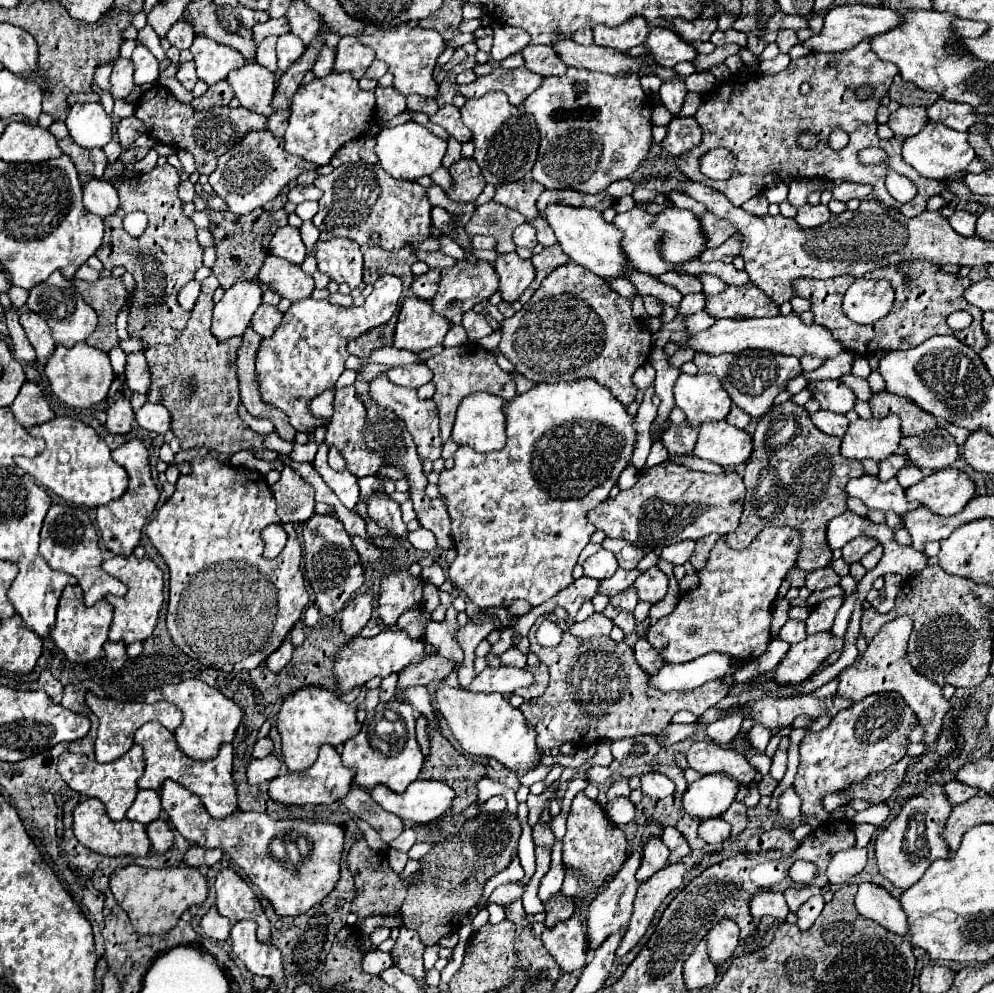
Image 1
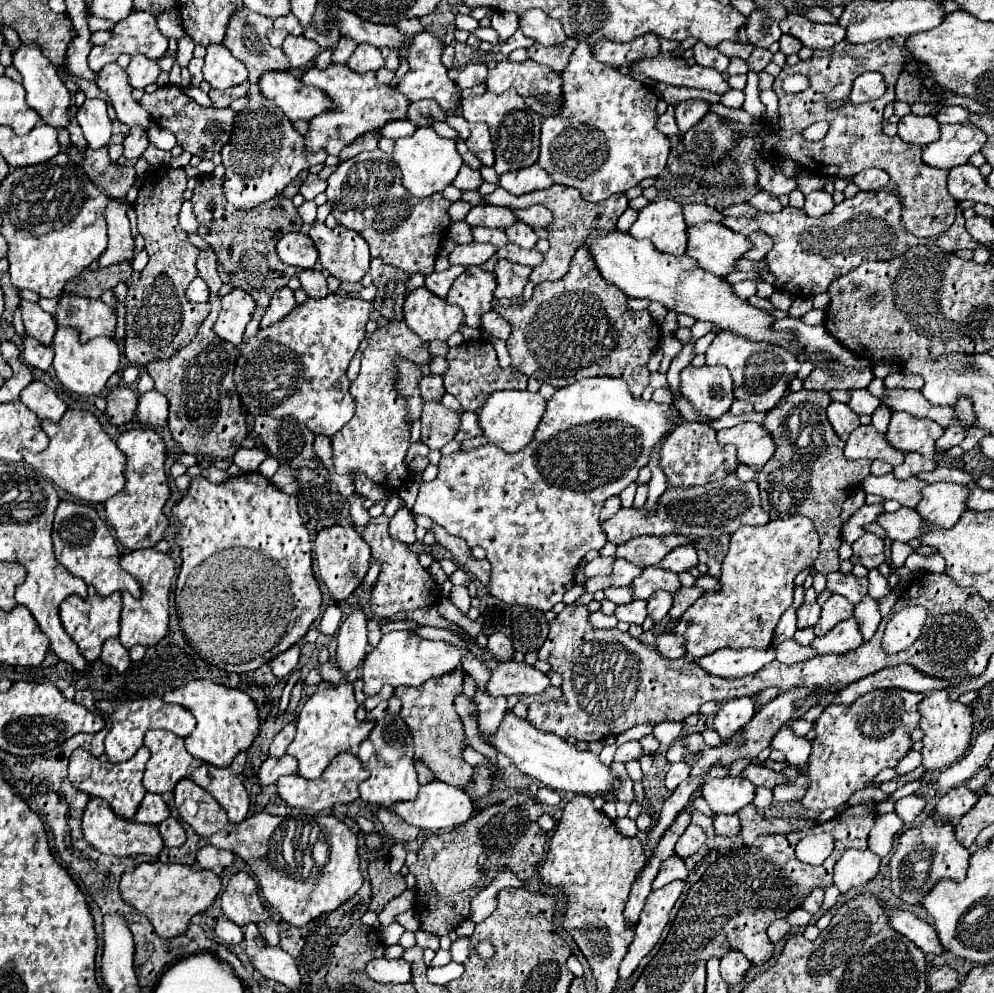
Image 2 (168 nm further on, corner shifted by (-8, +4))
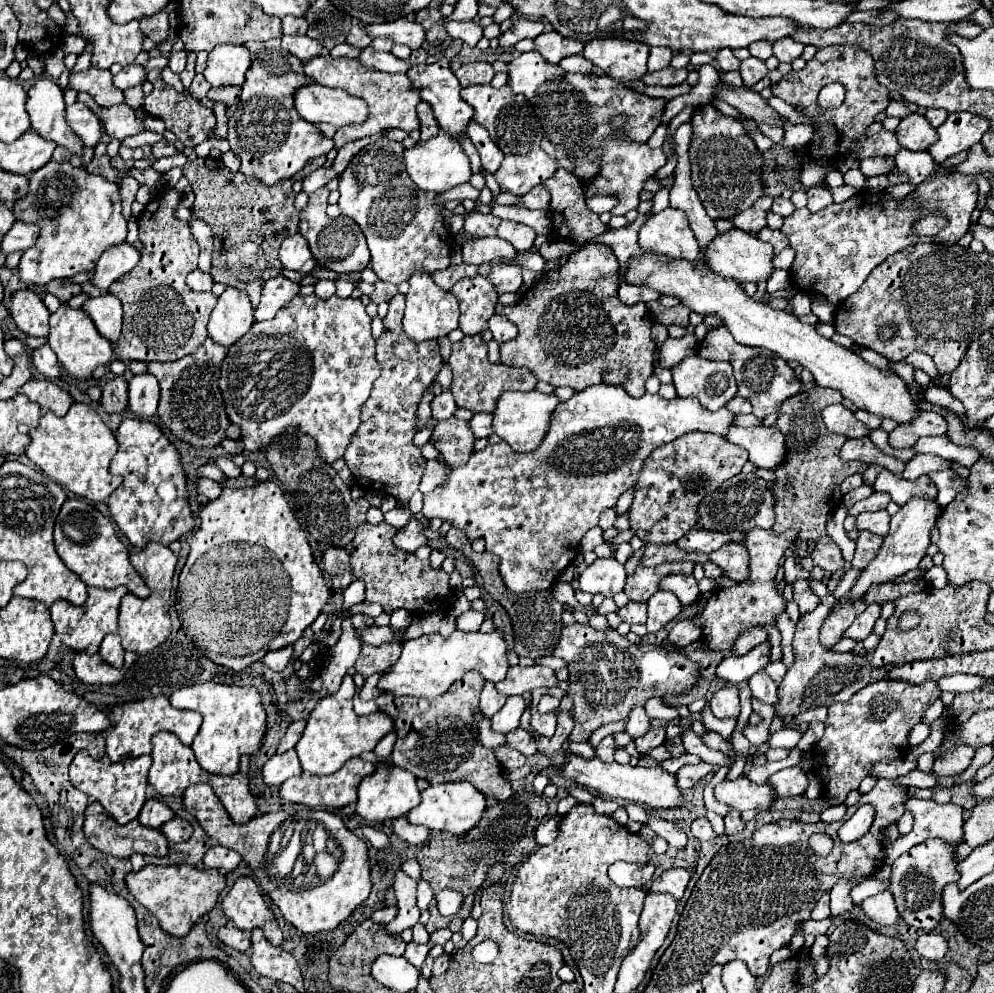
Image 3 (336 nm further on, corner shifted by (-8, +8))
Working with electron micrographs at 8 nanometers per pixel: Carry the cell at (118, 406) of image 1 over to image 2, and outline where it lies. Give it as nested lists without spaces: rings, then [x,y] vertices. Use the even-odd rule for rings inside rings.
[[[119,386],[107,396],[107,418],[113,426],[123,426],[135,418],[137,412],[137,394],[127,388]]]

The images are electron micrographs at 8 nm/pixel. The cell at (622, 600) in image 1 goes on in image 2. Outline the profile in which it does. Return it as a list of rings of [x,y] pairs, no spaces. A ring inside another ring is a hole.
[[[633,600],[629,604],[617,606],[615,610],[617,620],[621,622],[629,622],[629,624],[643,624],[645,616],[647,616],[647,602],[645,600]]]

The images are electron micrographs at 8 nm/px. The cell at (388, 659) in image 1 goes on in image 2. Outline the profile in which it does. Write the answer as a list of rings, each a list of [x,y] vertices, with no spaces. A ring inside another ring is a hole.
[[[411,630],[387,632],[379,640],[379,644],[369,654],[365,654],[365,660],[363,660],[363,692],[367,696],[373,696],[385,684],[419,686],[429,678],[435,678],[435,676],[441,676],[445,672],[455,670],[465,654],[467,654],[467,650],[459,650],[457,646],[447,644],[447,642],[439,642],[439,640],[425,640]]]

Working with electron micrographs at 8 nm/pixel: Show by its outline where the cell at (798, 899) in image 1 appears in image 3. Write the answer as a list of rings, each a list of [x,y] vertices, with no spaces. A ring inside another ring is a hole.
[[[829,894],[821,896],[821,900],[817,902],[811,918],[813,918],[813,920],[825,920],[825,918],[829,918]]]

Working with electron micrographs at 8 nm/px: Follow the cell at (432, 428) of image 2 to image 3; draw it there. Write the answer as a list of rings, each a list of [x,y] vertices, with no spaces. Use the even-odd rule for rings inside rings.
[[[449,418],[437,422],[431,440],[447,466],[463,466],[463,462],[467,462],[467,458],[473,454],[475,436],[469,424],[463,420]]]

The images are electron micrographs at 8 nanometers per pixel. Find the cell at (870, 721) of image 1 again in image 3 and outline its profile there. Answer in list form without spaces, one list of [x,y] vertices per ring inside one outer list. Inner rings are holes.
[[[887,678],[871,682],[855,692],[849,702],[829,706],[825,734],[813,748],[815,770],[823,782],[825,796],[831,804],[841,804],[851,790],[857,790],[873,762],[879,758],[901,758],[909,750],[909,732],[921,722],[923,712],[939,698],[941,690],[935,682],[911,684],[891,682]]]

